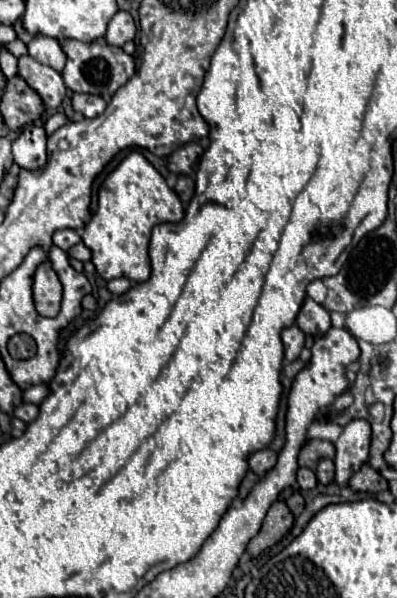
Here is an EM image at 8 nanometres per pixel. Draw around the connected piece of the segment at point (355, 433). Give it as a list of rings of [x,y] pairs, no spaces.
[[[351,420],[339,440],[333,444],[335,446],[335,482],[347,484],[351,474],[357,472],[365,460],[367,460],[367,450],[371,442],[371,426],[363,420]]]

